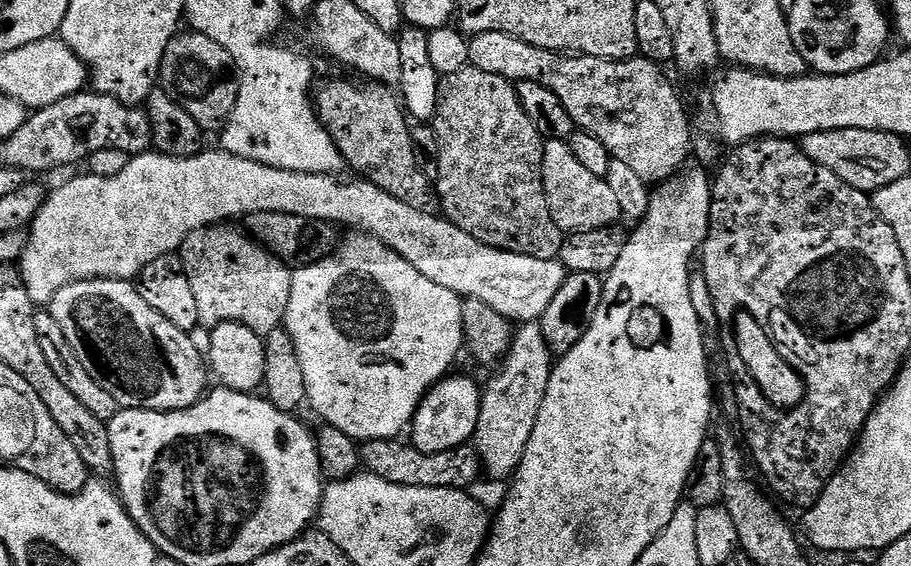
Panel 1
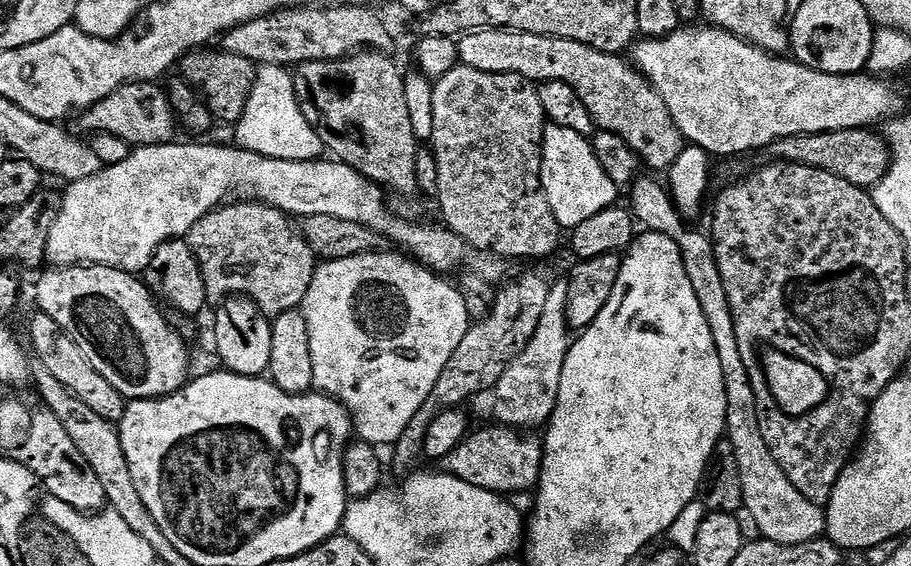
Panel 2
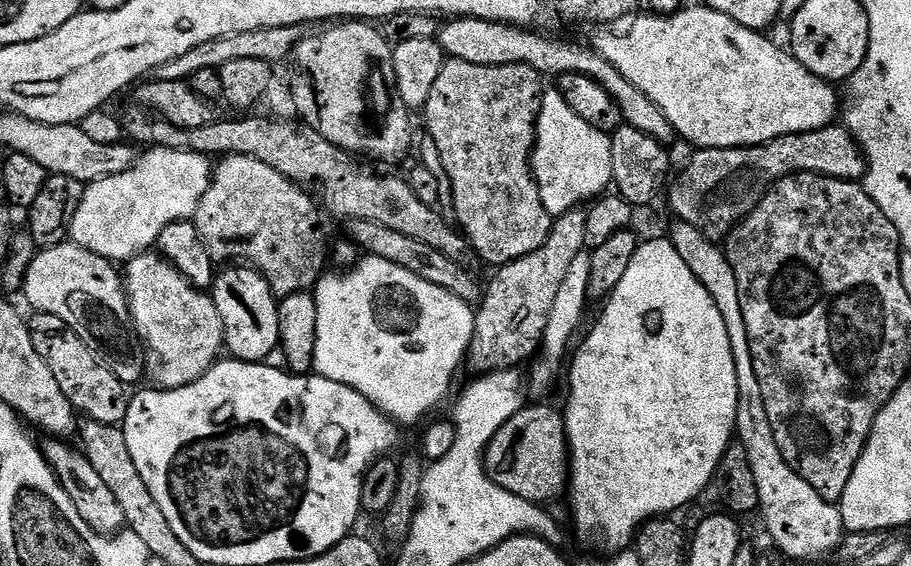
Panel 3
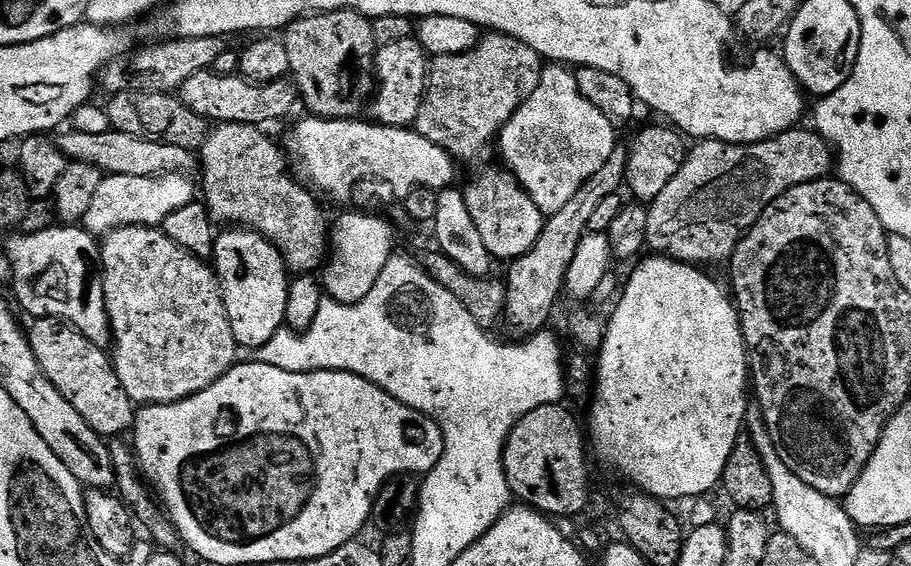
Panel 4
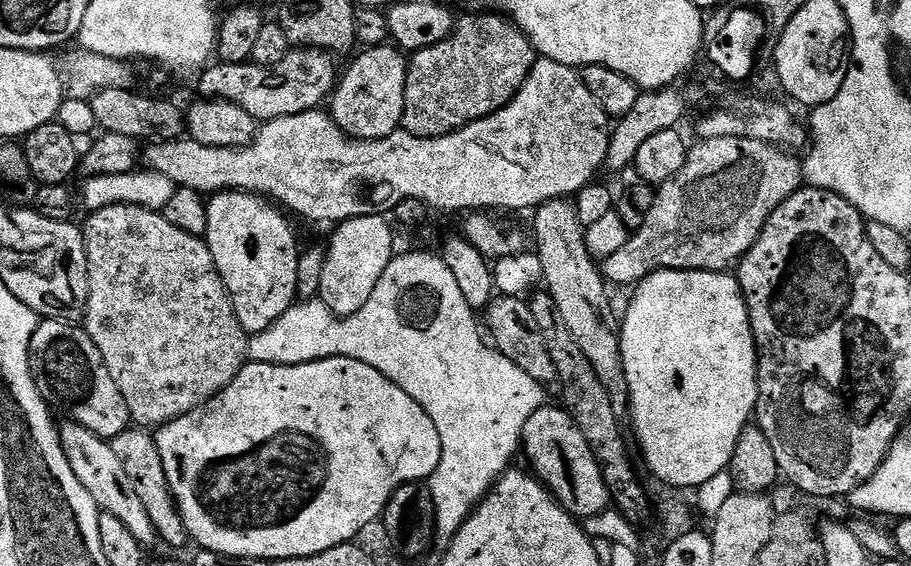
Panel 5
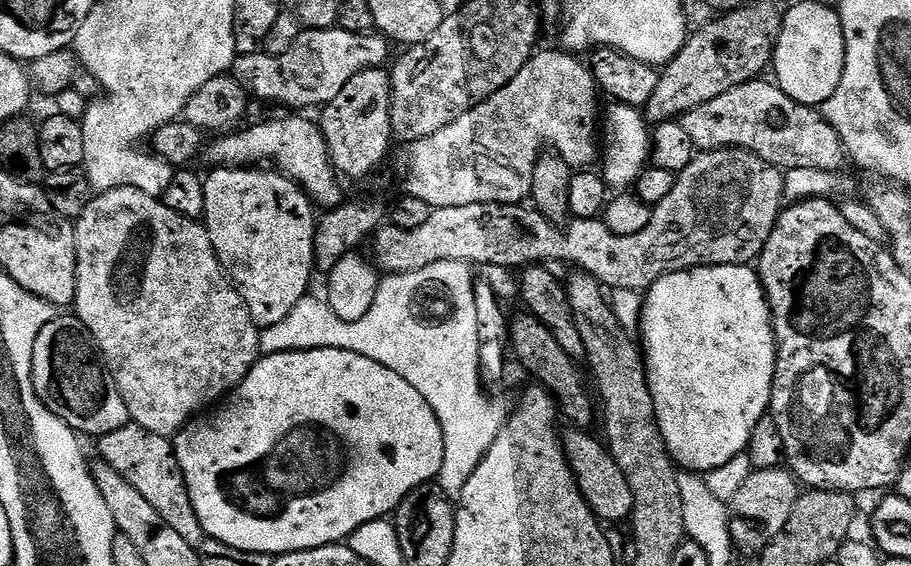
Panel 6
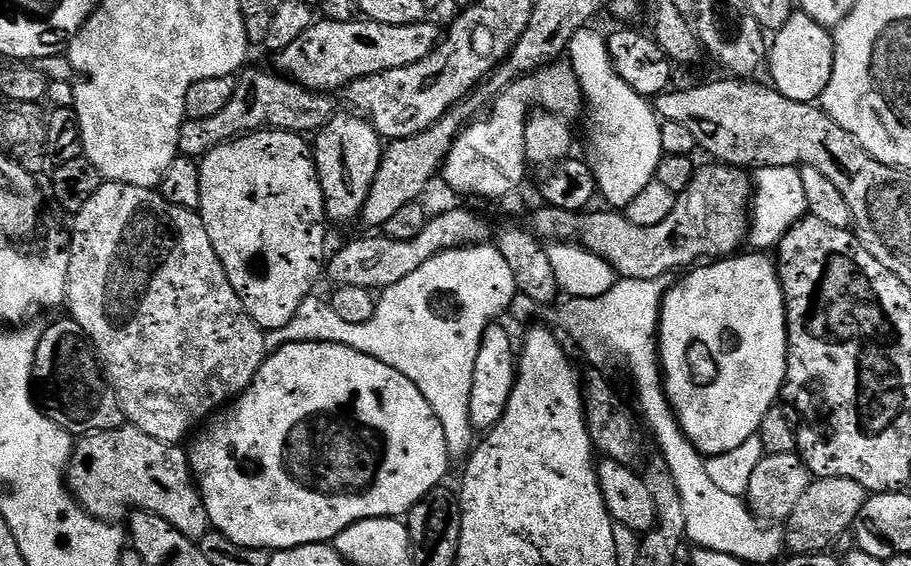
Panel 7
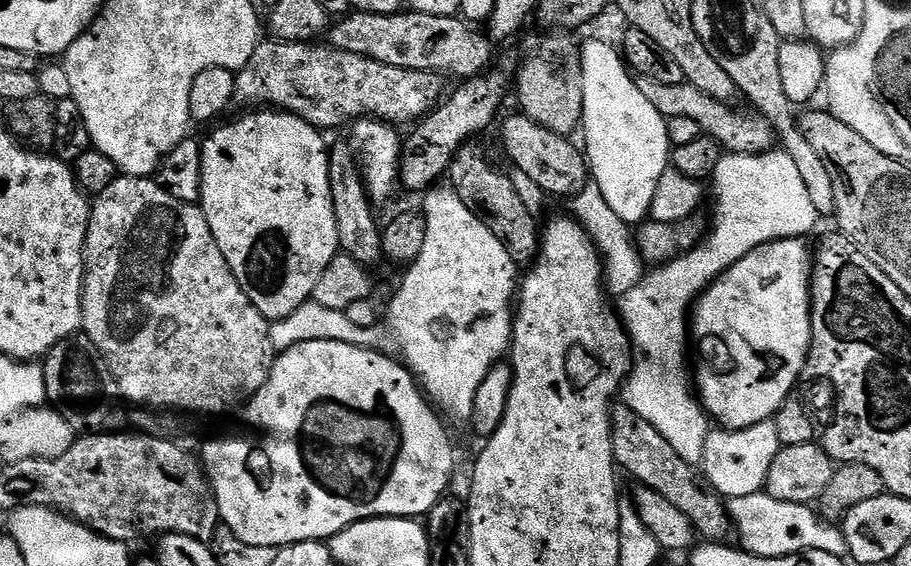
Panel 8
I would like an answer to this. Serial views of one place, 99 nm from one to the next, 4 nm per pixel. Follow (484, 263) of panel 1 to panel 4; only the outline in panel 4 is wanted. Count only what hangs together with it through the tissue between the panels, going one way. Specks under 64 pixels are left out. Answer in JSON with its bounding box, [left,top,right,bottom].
[83,174,198,238]

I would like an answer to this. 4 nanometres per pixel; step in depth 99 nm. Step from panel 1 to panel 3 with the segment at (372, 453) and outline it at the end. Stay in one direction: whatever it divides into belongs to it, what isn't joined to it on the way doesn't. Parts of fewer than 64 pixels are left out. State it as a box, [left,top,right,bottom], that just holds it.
[484,404,570,505]

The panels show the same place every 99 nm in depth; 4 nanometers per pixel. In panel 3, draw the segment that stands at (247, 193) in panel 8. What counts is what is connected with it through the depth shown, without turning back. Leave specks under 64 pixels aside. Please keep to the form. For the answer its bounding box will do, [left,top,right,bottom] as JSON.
[211,266,280,364]

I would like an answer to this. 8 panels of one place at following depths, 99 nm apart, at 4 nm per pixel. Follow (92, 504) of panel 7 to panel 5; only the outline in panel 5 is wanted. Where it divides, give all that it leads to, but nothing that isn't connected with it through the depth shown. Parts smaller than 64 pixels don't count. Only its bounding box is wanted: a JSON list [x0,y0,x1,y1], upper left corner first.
[110,426,190,548]

